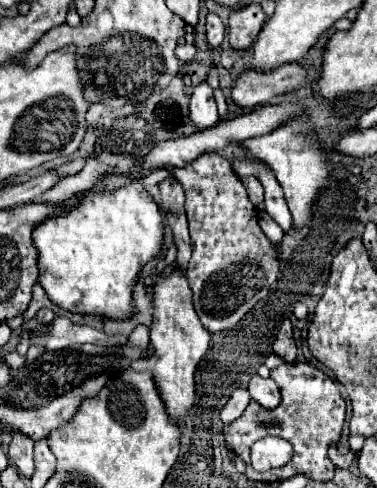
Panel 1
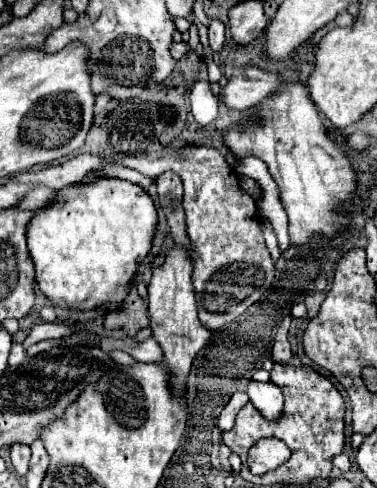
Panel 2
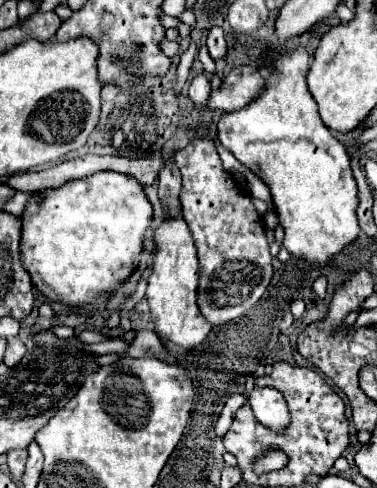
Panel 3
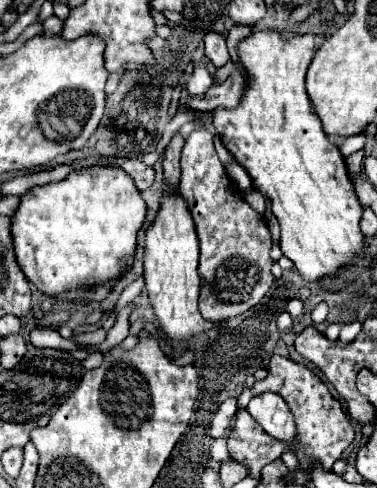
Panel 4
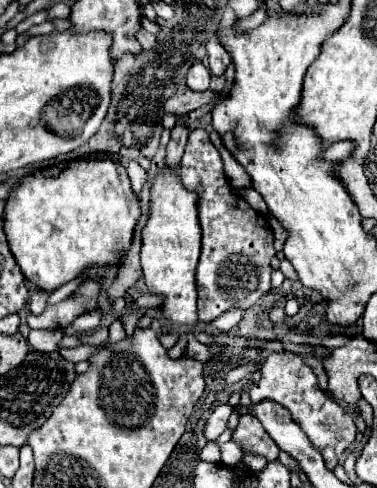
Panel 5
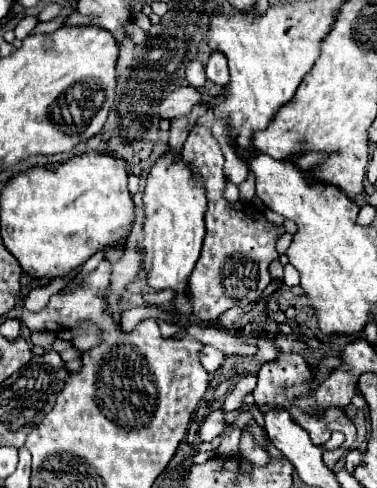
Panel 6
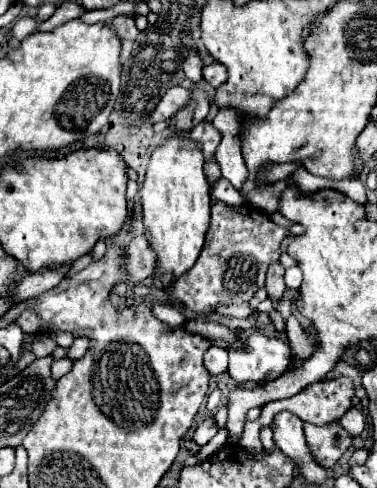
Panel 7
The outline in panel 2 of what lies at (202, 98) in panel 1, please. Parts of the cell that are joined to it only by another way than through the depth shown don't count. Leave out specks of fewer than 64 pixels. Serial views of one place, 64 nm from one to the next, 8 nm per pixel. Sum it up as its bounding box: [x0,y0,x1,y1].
[190,80,218,124]

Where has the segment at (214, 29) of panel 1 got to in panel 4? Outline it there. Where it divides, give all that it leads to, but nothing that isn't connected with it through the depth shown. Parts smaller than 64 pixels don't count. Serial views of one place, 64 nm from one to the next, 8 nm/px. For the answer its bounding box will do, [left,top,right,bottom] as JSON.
[204,32,230,68]

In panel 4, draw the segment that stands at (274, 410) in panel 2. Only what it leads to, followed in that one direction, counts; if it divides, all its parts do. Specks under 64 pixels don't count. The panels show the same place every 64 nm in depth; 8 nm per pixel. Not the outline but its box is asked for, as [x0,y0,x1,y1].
[246,392,296,446]

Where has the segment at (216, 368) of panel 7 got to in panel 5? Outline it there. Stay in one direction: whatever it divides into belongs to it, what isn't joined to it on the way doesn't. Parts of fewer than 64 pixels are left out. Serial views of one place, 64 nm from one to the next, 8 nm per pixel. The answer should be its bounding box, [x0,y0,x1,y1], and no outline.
[184,333,213,363]

